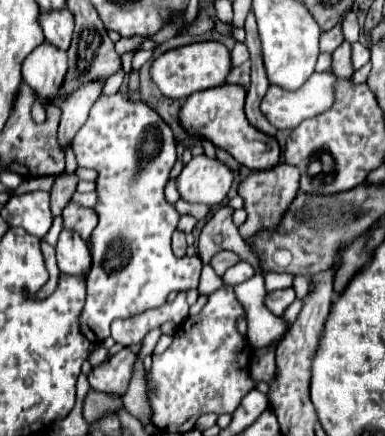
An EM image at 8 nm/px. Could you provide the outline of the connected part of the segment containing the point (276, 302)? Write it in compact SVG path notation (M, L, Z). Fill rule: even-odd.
M285 288L285 290L275 290L275 292L267 294L265 304L267 304L267 308L269 308L273 314L281 316L283 310L285 310L293 300L295 300L295 292L293 292L293 288Z

